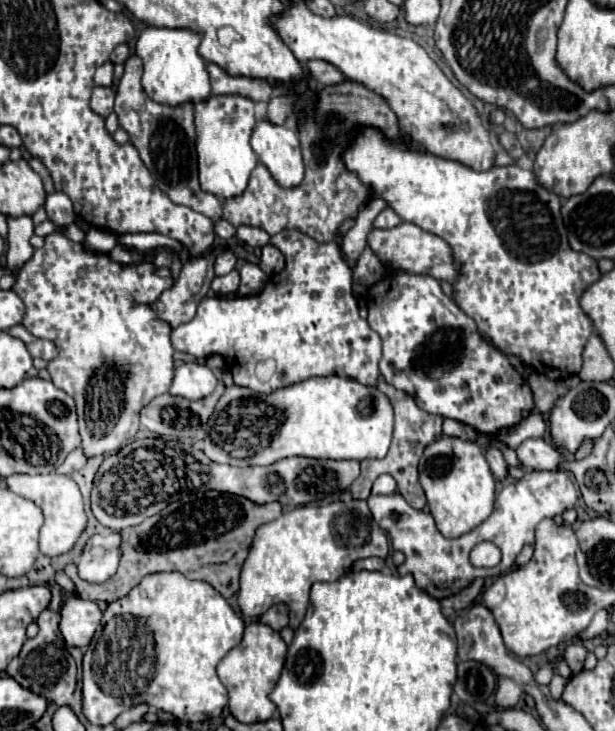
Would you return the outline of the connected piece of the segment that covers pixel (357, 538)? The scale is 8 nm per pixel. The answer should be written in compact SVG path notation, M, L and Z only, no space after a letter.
M365 500L331 502L327 506L297 506L289 510L287 514L279 516L277 520L267 522L257 528L255 540L251 544L251 552L243 564L243 572L239 578L239 594L237 594L239 610L243 616L259 618L273 604L285 602L291 608L291 628L297 630L307 612L309 588L313 582L335 582L357 560L371 558L371 556L387 558L387 554L389 554L387 534L383 532L383 528L379 528L379 524L375 524Z

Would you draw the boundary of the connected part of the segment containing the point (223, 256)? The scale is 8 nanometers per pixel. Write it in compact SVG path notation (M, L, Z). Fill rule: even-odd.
M223 250L217 258L215 258L215 274L221 276L221 274L227 274L235 268L235 262L237 262L237 256L233 254L233 250Z

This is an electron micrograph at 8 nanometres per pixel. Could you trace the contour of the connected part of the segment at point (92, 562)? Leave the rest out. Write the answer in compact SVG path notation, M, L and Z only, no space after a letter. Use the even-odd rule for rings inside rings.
M115 532L107 536L95 534L93 538L89 538L79 560L79 576L87 582L105 582L117 572L119 558L121 558L119 534Z

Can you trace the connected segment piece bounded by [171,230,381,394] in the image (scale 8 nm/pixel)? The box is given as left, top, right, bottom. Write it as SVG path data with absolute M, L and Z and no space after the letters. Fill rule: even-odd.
M283 230L271 236L271 242L285 256L285 270L271 276L263 292L245 298L203 298L197 316L177 326L171 332L171 344L177 352L191 354L195 358L207 358L211 354L221 354L227 362L227 368L233 374L237 386L251 388L259 394L271 394L279 388L303 382L313 376L345 376L359 380L359 384L375 386L379 380L379 358L381 358L381 340L359 316L357 300L351 292L351 268L341 260L339 248L331 244L319 244L299 230ZM259 360L273 360L273 374L269 380L259 380L255 366Z

